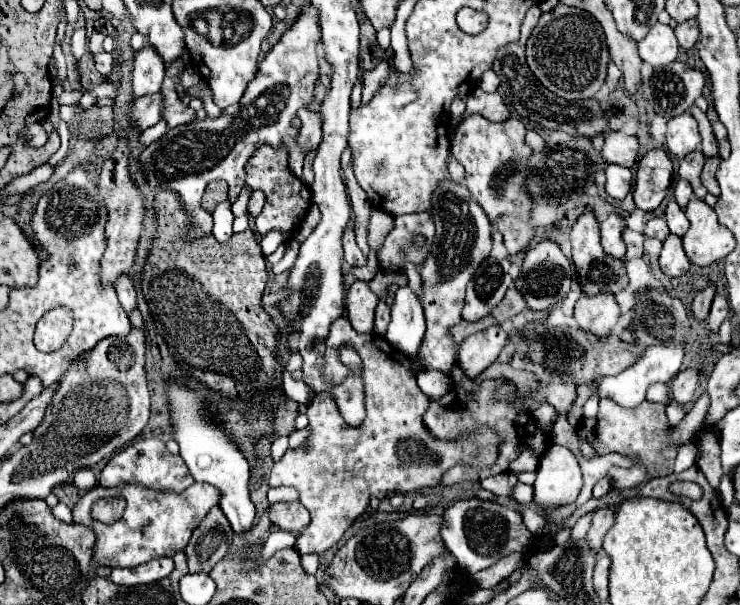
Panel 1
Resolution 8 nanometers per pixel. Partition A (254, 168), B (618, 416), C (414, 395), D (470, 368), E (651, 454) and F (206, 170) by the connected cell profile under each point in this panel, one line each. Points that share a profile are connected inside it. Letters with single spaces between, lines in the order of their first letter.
A
B E
C
D
F

